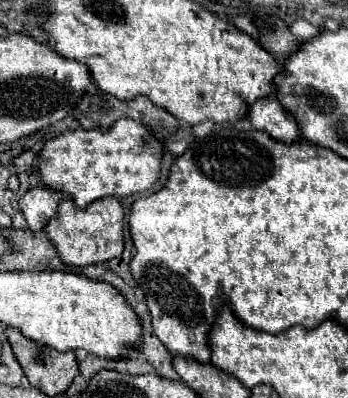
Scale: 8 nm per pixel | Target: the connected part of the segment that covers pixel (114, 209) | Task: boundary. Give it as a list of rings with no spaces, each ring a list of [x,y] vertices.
[[[68,198],[60,202],[58,214],[48,222],[48,238],[60,254],[60,260],[70,266],[94,266],[108,262],[122,254],[124,250],[124,210],[118,198],[102,198],[92,202],[88,208],[80,210]]]

